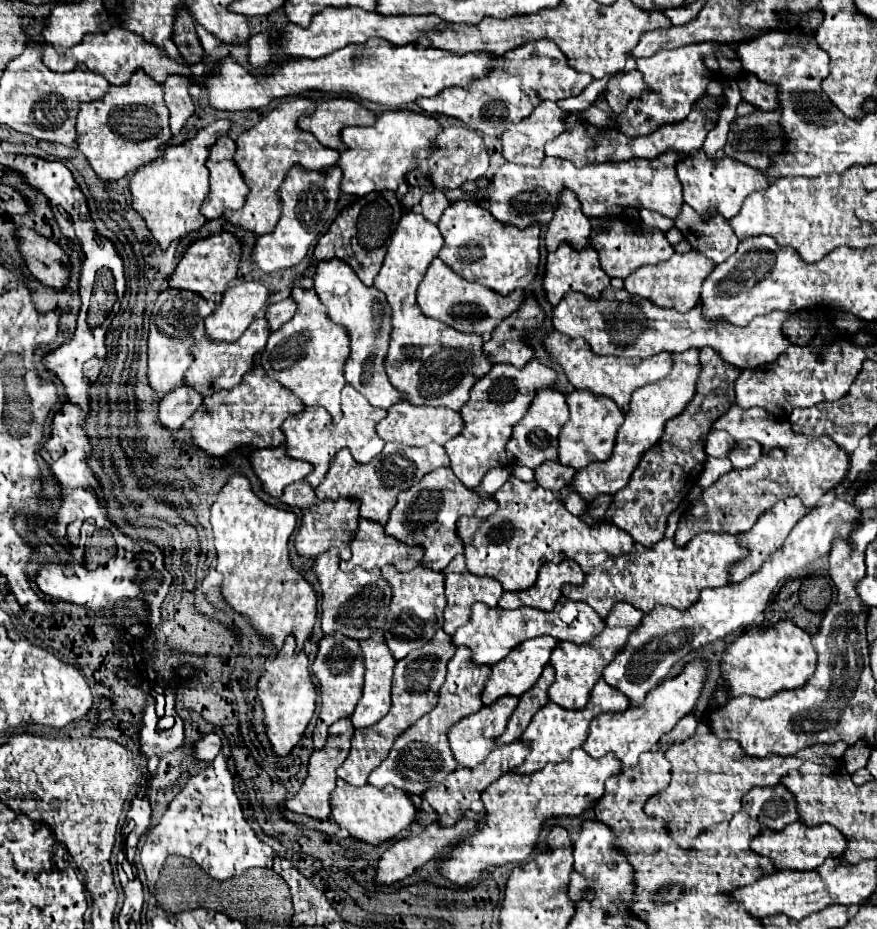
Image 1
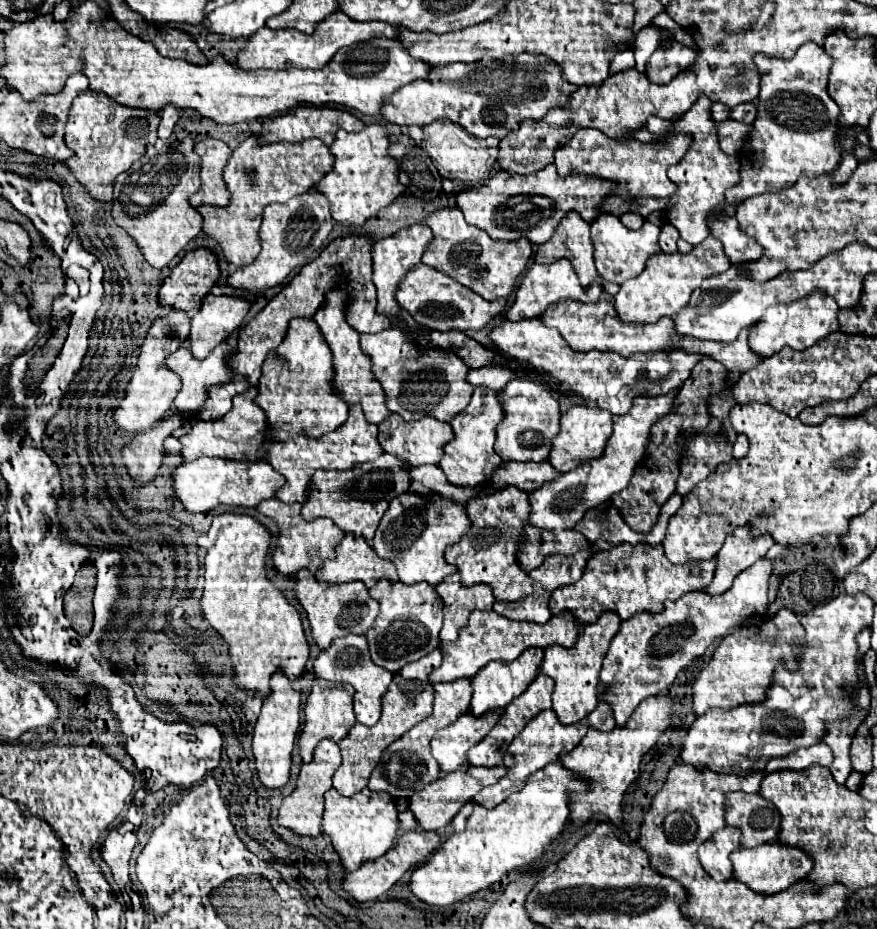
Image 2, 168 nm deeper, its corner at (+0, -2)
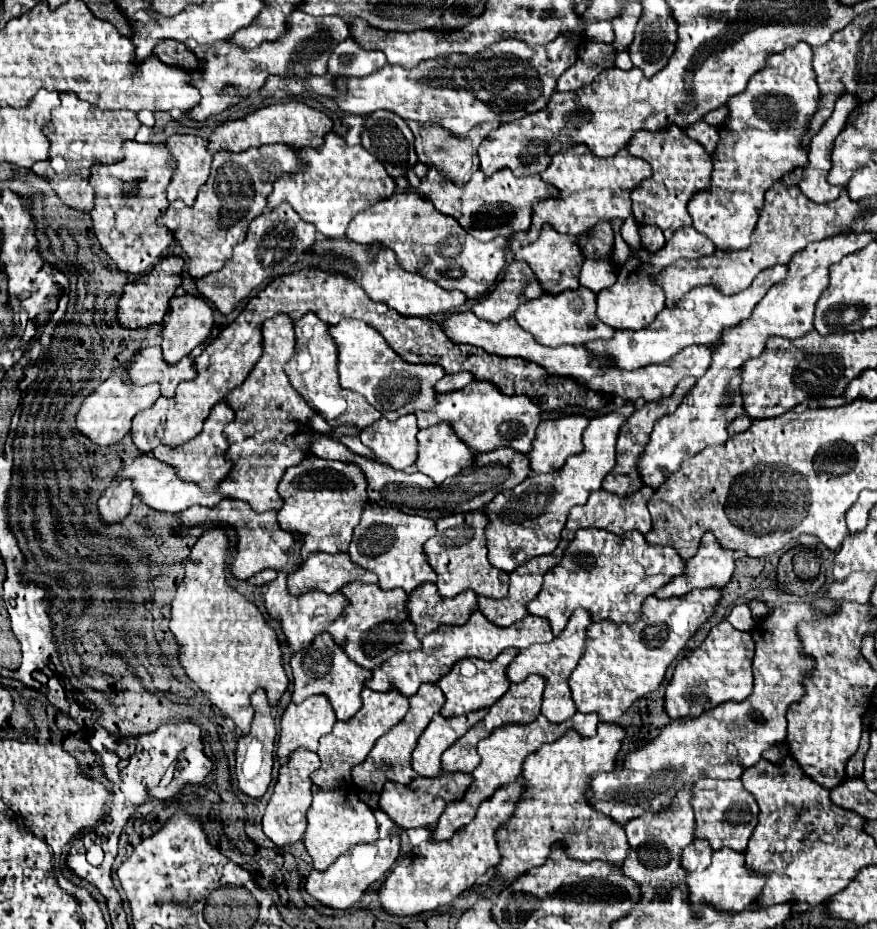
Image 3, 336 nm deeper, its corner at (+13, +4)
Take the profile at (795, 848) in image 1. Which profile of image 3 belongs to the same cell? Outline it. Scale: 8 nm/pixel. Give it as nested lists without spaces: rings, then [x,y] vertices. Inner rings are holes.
[[[722,848],[714,852],[712,864],[706,870],[686,874],[690,904],[694,904],[694,908],[700,908],[702,904],[710,904],[722,912],[742,912],[750,908],[758,898],[764,882],[766,882],[764,876],[748,872],[748,868],[744,866],[744,854],[734,852],[730,848]]]

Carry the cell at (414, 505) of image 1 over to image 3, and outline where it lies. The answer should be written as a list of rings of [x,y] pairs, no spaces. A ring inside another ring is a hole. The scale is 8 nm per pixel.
[[[370,502],[362,512],[362,520],[358,528],[354,528],[348,554],[356,566],[370,570],[378,576],[378,586],[382,590],[402,588],[406,594],[410,594],[420,584],[436,580],[434,570],[430,568],[422,552],[424,542],[432,538],[434,532],[436,532],[434,520],[422,516],[410,516],[396,508],[380,508],[378,504]]]

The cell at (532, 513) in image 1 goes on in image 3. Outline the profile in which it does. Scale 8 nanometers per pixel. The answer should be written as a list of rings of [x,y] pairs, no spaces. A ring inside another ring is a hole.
[[[468,512],[468,514],[450,514],[436,520],[436,536],[432,536],[424,544],[424,552],[428,564],[438,574],[436,588],[442,598],[452,598],[464,590],[472,590],[478,596],[486,598],[504,598],[508,594],[508,574],[494,568],[488,562],[486,550],[486,528],[488,520],[482,512]]]

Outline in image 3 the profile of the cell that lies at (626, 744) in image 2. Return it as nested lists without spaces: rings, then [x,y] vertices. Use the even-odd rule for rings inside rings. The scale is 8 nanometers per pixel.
[[[598,724],[598,732],[594,738],[582,738],[578,732],[570,730],[562,738],[558,738],[556,742],[544,744],[538,752],[534,752],[532,756],[526,758],[526,762],[522,766],[522,774],[520,774],[522,776],[522,794],[520,794],[520,800],[516,804],[516,812],[512,812],[508,824],[502,824],[496,830],[496,840],[498,840],[498,848],[500,848],[502,858],[500,858],[500,864],[494,866],[494,878],[502,880],[502,882],[518,880],[530,868],[542,866],[546,862],[546,856],[550,854],[550,848],[556,842],[574,860],[582,860],[582,862],[602,860],[602,862],[612,862],[612,864],[624,862],[624,858],[628,856],[628,850],[630,850],[624,828],[618,828],[618,824],[614,820],[596,812],[584,796],[588,780],[592,774],[596,774],[600,770],[604,770],[604,772],[614,770],[616,754],[622,746],[624,736],[626,736],[626,732],[616,724]]]

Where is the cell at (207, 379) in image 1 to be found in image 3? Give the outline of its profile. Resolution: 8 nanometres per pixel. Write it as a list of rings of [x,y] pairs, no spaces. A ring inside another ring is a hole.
[[[158,346],[142,348],[136,352],[136,356],[126,364],[128,376],[126,384],[160,384],[162,396],[174,396],[176,386],[184,380],[192,380],[196,376],[196,370],[192,366],[192,358],[186,356],[178,364],[166,364],[162,358],[162,350]]]

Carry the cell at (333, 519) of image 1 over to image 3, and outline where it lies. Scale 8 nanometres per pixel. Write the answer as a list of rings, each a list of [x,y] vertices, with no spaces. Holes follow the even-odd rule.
[[[222,500],[220,504],[216,504],[212,508],[194,506],[194,508],[188,508],[186,512],[180,514],[180,526],[182,526],[180,536],[188,536],[192,526],[200,526],[200,524],[206,524],[206,522],[228,526],[228,528],[236,530],[236,538],[238,538],[236,552],[234,552],[232,560],[228,562],[230,572],[232,572],[234,578],[248,580],[248,578],[252,578],[254,574],[258,574],[258,572],[262,572],[266,568],[286,570],[286,572],[298,570],[298,564],[300,564],[298,542],[278,526],[276,512],[258,514],[242,500]]]

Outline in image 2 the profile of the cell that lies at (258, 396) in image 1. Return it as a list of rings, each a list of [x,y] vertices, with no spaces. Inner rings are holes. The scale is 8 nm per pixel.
[[[249,388],[243,394],[237,394],[233,398],[233,408],[227,412],[227,416],[217,418],[215,422],[191,422],[191,430],[179,438],[183,448],[181,454],[187,462],[199,458],[199,456],[221,456],[221,458],[235,458],[235,460],[257,460],[261,446],[271,438],[271,426],[255,402],[257,388]]]

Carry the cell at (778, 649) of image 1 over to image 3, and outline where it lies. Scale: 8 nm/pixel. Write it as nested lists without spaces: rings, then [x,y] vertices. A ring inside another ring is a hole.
[[[730,622],[716,624],[708,632],[706,640],[690,656],[676,664],[674,676],[664,694],[666,714],[674,720],[680,720],[686,716],[700,716],[702,712],[728,700],[742,702],[752,692],[752,658],[754,642],[750,634],[734,630]]]

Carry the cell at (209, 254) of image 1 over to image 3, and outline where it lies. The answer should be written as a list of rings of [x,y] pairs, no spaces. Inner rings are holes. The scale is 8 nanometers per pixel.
[[[168,256],[164,260],[160,260],[150,272],[146,272],[144,276],[140,276],[138,280],[134,280],[132,284],[126,284],[122,290],[122,296],[118,300],[118,324],[122,328],[144,328],[148,324],[160,324],[166,310],[168,310],[168,302],[174,296],[174,292],[178,290],[180,282],[182,282],[182,258],[178,256]]]

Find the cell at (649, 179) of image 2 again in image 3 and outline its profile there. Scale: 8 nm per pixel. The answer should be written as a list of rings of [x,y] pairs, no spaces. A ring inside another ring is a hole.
[[[584,144],[570,146],[560,154],[556,154],[552,158],[552,164],[540,174],[542,180],[546,180],[546,184],[558,188],[558,196],[554,200],[544,200],[542,204],[534,204],[534,220],[530,232],[514,236],[514,240],[522,244],[534,242],[544,224],[550,224],[554,230],[562,234],[582,236],[598,220],[614,220],[614,218],[626,220],[628,216],[632,216],[630,192],[650,174],[652,172],[648,162],[632,158],[626,152],[616,154],[612,158],[598,158]]]

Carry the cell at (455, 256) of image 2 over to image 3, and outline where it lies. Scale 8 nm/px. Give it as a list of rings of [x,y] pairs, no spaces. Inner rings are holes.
[[[406,192],[386,196],[354,216],[346,230],[346,238],[358,244],[380,244],[394,250],[400,268],[422,274],[422,278],[428,278],[446,290],[460,290],[468,300],[480,300],[490,292],[506,264],[504,256],[508,250],[506,238],[500,236],[492,242],[478,242],[454,218],[436,212],[428,200]]]

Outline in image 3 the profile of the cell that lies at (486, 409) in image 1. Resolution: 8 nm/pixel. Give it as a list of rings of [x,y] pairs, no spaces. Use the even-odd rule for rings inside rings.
[[[442,422],[418,432],[418,472],[430,476],[436,484],[456,476],[472,464],[470,448],[456,436],[450,424]]]

